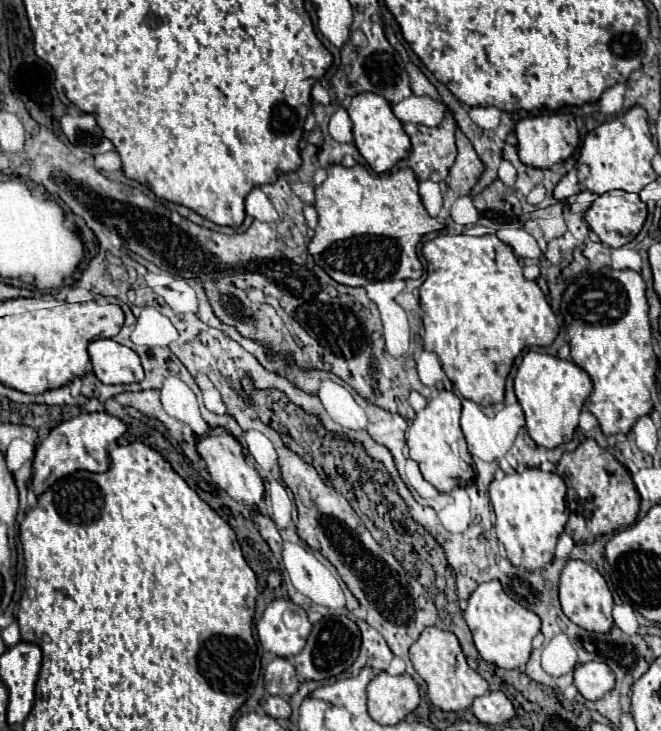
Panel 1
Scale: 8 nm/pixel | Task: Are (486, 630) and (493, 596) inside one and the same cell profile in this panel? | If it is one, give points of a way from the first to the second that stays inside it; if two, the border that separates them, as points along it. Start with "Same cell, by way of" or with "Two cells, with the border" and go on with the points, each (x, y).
Same cell, by way of (482, 612)

